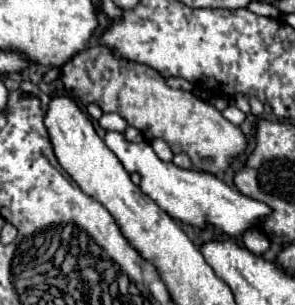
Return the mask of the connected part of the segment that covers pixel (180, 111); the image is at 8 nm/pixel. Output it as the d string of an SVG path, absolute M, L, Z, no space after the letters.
M93 44L73 56L61 68L61 78L65 90L81 104L95 102L101 106L103 112L121 114L129 122L129 126L135 126L137 130L147 134L145 140L165 138L175 154L187 152L193 160L195 170L221 174L227 170L229 160L247 148L243 132L229 120L225 120L215 106L203 102L191 92L169 88L165 78L157 70L145 64L117 58L105 46Z

